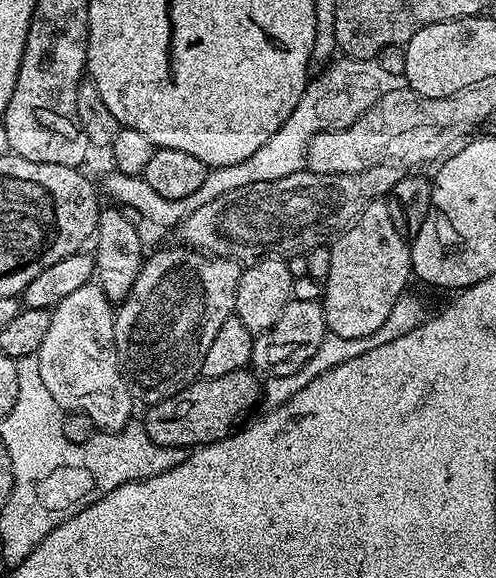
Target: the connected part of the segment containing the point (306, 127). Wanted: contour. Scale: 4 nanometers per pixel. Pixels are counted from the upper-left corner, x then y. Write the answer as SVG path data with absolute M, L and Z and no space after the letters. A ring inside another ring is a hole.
M340 57L337 63L332 63L320 76L309 78L308 88L302 93L294 113L286 117L286 121L246 161L238 161L238 165L226 165L225 167L211 168L202 181L202 186L190 193L190 197L161 197L146 181L139 175L127 175L121 171L112 169L104 179L104 187L108 190L109 200L115 201L121 208L129 212L137 211L148 223L156 227L179 228L186 217L202 209L202 205L214 201L214 197L222 197L234 189L242 189L242 185L254 185L258 181L278 181L278 177L286 177L290 173L298 173L305 170L304 158L308 152L308 146L312 136L320 131L333 131L334 129L346 129L362 117L374 104L386 93L391 91L405 90L406 84L403 75L389 73L378 65L375 59L350 59ZM117 199L117 200L116 200ZM129 207L129 208L128 208ZM132 210L132 211L131 211Z

